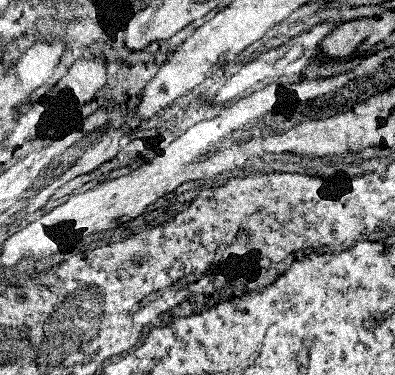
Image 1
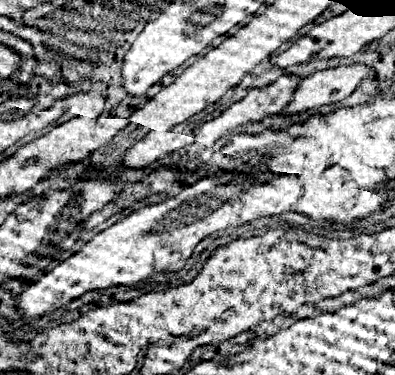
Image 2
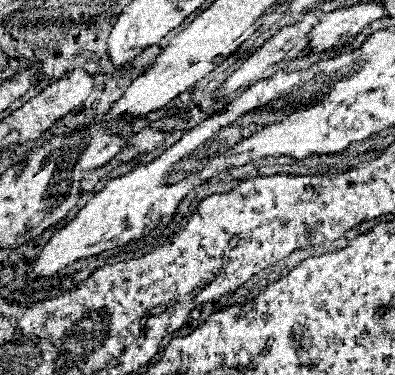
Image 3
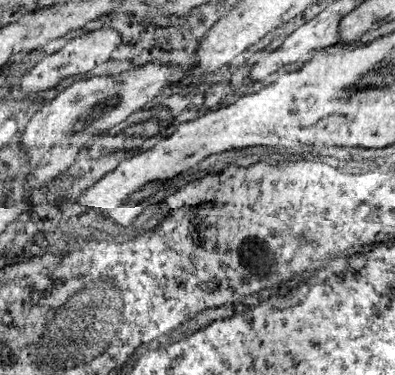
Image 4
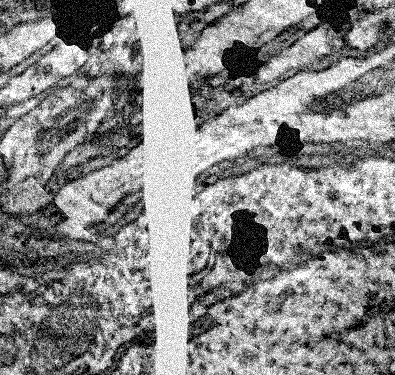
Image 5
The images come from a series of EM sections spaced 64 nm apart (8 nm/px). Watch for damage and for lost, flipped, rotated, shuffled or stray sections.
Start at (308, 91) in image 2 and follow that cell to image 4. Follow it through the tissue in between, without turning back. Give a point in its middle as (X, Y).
(394, 3)

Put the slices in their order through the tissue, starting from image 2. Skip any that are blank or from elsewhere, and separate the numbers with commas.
2, 3, 1, 5, 4

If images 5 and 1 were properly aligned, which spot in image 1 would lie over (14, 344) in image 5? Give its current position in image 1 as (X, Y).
(17, 339)

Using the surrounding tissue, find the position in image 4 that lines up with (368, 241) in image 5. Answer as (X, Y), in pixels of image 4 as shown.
(365, 246)

